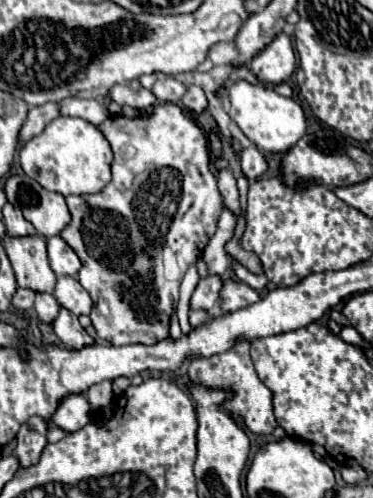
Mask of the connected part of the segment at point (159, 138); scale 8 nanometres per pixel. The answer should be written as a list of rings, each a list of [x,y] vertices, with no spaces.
[[[163,103],[163,105],[157,105],[155,111],[147,117],[125,117],[125,115],[113,115],[109,117],[107,121],[103,121],[99,125],[101,133],[107,137],[107,141],[111,143],[111,149],[113,149],[113,165],[111,165],[111,171],[113,171],[113,179],[107,187],[103,187],[99,193],[93,193],[93,195],[69,195],[65,197],[67,199],[67,205],[69,205],[69,211],[71,211],[71,223],[61,231],[61,237],[73,247],[73,251],[79,255],[83,267],[79,271],[79,281],[81,285],[89,291],[91,299],[93,299],[93,311],[91,311],[91,321],[93,321],[93,327],[97,331],[97,337],[111,343],[111,345],[131,345],[131,343],[145,343],[145,345],[151,345],[151,343],[157,343],[161,339],[165,339],[169,335],[169,315],[173,311],[173,305],[177,303],[179,299],[179,285],[181,285],[181,279],[187,271],[187,265],[191,265],[201,249],[205,249],[205,245],[209,243],[209,239],[213,237],[213,233],[217,231],[217,221],[219,221],[219,215],[221,211],[225,209],[223,207],[223,195],[221,191],[217,189],[217,179],[215,175],[211,173],[211,167],[209,167],[209,147],[207,147],[207,137],[205,133],[197,127],[197,123],[193,119],[189,119],[183,109],[175,103]]]

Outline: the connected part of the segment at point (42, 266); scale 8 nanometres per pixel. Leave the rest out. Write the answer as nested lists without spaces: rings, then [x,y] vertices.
[[[41,235],[27,237],[3,237],[3,247],[13,265],[17,285],[39,293],[53,293],[57,275],[49,267],[47,243]]]

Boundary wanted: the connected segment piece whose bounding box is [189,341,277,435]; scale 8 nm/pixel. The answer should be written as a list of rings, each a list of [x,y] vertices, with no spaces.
[[[239,341],[235,347],[231,347],[225,353],[213,355],[213,357],[199,357],[191,361],[189,367],[189,379],[191,381],[201,381],[207,387],[225,387],[225,389],[233,389],[235,397],[233,401],[225,403],[225,409],[229,413],[233,413],[235,417],[241,417],[245,421],[245,427],[253,433],[273,433],[273,429],[277,427],[277,421],[273,417],[273,403],[271,403],[271,391],[261,383],[261,379],[257,377],[251,357],[249,357],[249,341]]]

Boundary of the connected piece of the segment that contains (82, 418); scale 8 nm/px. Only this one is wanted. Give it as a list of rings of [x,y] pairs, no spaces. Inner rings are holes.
[[[67,395],[67,399],[59,403],[51,421],[57,427],[73,433],[89,423],[89,411],[91,411],[91,405],[85,399],[85,395]]]

